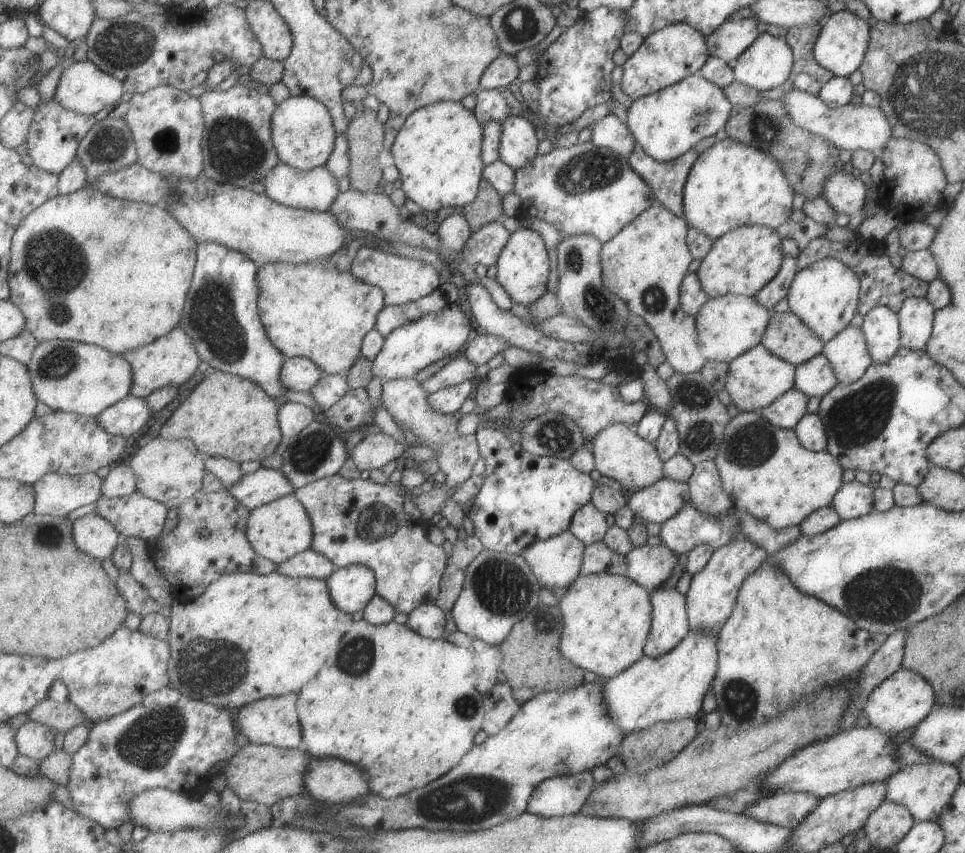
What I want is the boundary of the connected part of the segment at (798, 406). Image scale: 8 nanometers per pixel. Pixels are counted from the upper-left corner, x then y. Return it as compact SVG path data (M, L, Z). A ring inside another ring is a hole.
M795 387L778 396L760 412L765 421L780 429L793 429L799 419L807 412L808 396Z

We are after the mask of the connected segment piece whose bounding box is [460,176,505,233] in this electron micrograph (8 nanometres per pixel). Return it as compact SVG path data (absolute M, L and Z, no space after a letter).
M482 180L480 193L475 202L464 206L461 213L469 221L472 232L476 233L489 223L503 220L503 195L487 180Z

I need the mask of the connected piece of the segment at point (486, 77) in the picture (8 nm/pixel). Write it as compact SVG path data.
M502 52L483 73L479 92L507 88L517 80L520 67L516 56Z

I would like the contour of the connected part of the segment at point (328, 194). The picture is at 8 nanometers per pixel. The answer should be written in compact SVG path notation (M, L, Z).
M281 163L266 174L264 179L265 194L279 204L294 209L306 211L327 212L338 199L340 186L336 174L332 173L326 166L315 167L313 170L302 171Z

